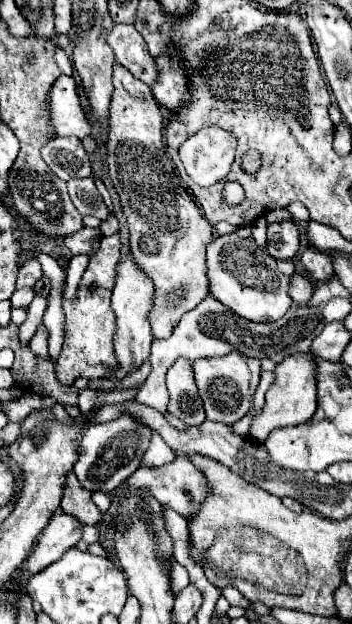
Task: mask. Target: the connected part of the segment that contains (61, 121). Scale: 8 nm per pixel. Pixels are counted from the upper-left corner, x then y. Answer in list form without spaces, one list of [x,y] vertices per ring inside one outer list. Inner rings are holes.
[[[61,75],[55,81],[55,85],[51,89],[49,105],[51,105],[49,111],[51,111],[53,127],[61,137],[73,135],[73,137],[85,139],[91,135],[91,125],[81,107],[77,83],[73,77]]]

